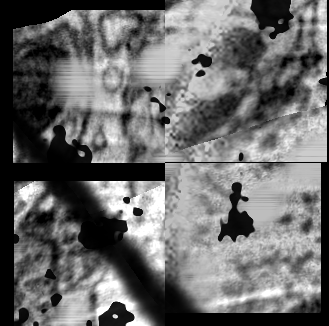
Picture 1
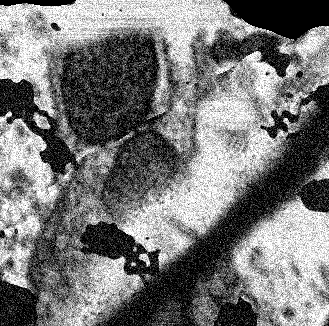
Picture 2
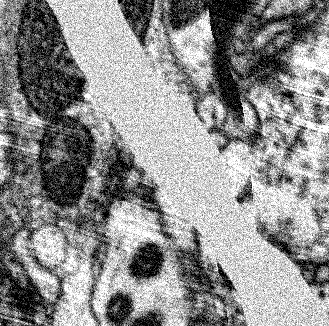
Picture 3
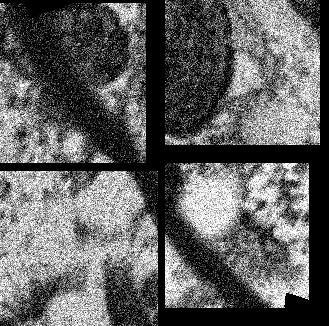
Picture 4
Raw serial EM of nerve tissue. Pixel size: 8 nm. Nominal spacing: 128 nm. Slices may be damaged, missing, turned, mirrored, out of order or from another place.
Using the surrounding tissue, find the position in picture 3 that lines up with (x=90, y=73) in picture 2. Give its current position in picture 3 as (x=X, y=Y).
(x=42, y=46)

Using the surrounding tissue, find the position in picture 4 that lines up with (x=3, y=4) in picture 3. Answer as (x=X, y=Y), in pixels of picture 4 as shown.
(x=251, y=25)

